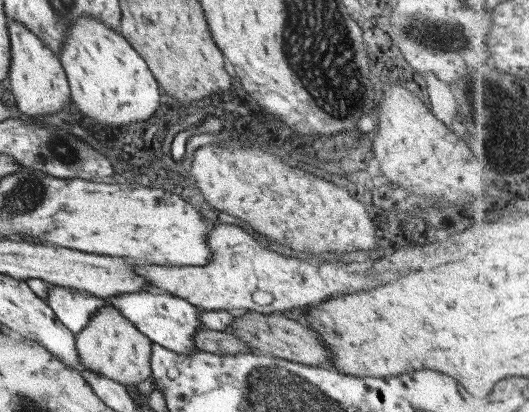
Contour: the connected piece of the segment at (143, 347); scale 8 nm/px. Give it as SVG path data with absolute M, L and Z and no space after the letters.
M104 304L89 323L75 335L79 362L86 370L128 386L140 384L151 375L151 340L111 304Z

